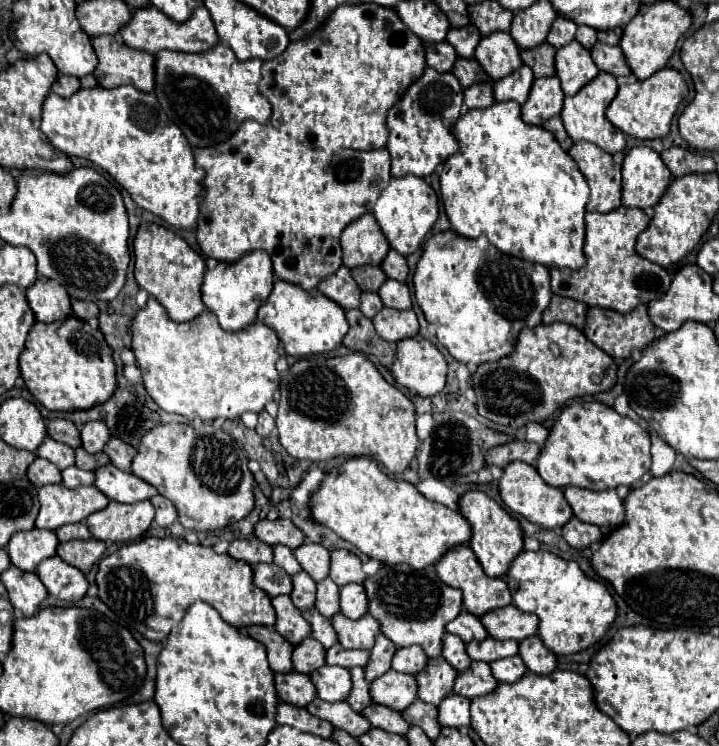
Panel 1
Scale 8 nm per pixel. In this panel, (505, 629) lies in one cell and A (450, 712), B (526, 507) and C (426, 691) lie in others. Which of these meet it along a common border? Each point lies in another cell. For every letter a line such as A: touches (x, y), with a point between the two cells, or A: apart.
A: apart
B: apart
C: apart

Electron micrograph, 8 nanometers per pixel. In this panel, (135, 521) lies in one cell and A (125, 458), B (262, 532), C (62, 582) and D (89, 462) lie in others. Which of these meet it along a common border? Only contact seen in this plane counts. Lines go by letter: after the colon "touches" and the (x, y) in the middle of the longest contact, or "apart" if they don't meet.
A: apart
B: apart
C: apart
D: apart

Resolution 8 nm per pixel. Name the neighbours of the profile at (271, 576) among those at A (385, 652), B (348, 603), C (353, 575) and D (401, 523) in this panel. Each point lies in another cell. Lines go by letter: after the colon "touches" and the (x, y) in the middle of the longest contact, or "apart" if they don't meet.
A: apart
B: apart
C: apart
D: apart

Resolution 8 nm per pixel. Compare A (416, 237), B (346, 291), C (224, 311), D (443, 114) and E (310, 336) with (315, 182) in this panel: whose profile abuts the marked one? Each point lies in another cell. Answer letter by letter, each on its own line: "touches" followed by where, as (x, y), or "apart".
A: touches (380, 194)
B: touches (328, 276)
C: touches (251, 252)
D: touches (391, 162)
E: touches (296, 284)

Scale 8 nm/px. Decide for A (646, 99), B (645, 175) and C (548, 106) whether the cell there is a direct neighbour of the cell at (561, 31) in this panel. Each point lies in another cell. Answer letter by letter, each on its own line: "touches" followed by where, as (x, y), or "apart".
A: apart
B: apart
C: apart

